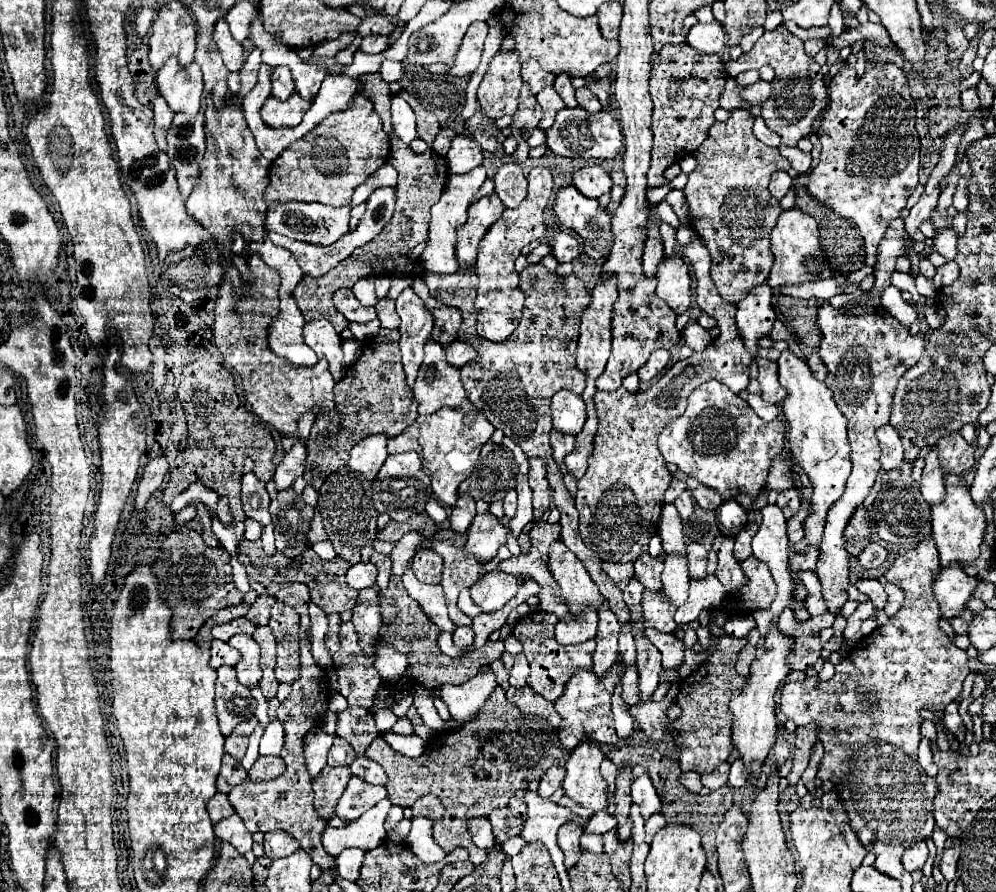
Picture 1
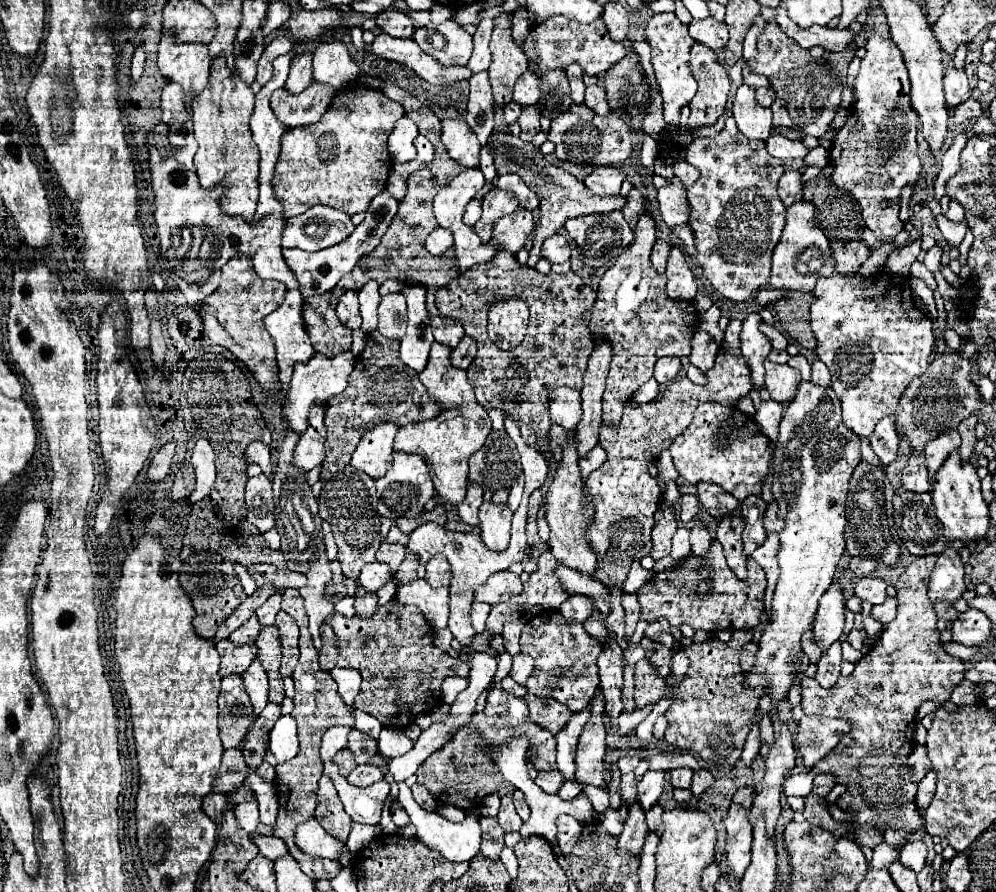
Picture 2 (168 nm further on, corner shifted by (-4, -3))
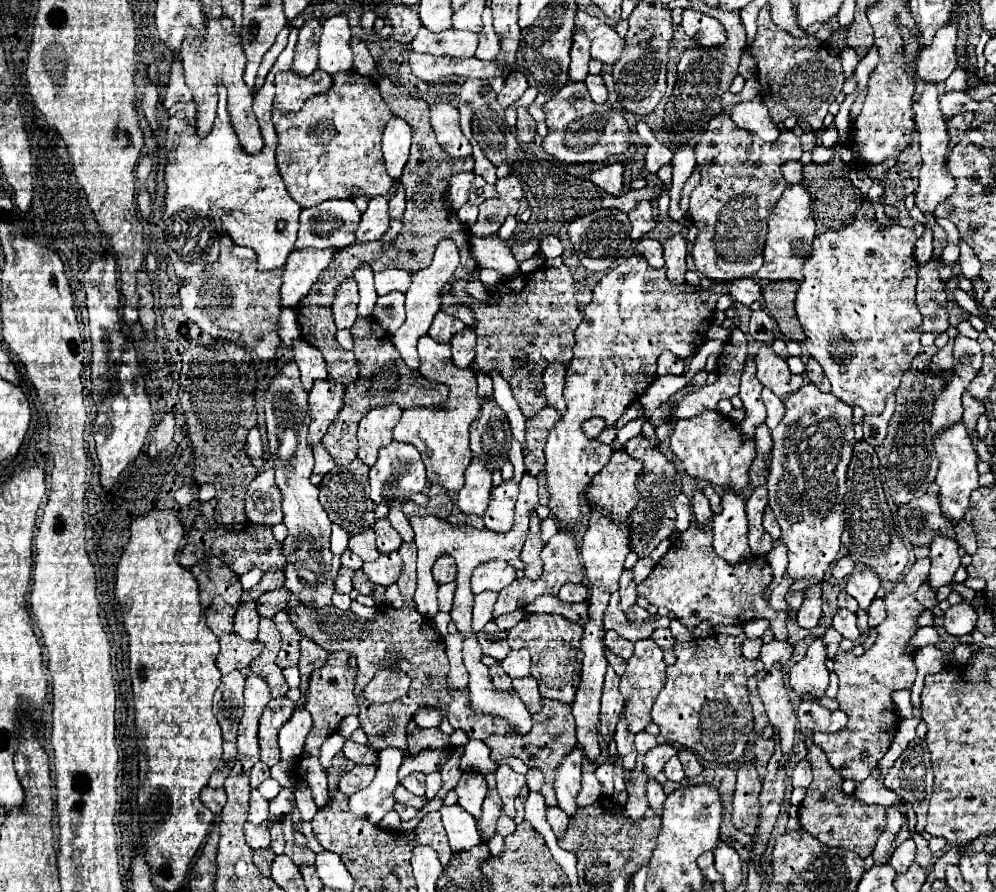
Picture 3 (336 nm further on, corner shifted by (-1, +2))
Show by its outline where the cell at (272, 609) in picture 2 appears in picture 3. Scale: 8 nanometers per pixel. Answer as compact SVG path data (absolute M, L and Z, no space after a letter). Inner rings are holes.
M284 588L262 594L262 596L256 600L258 614L264 616L264 618L274 618L274 614L276 614L278 610L284 610L288 598L290 598L290 592L284 590Z

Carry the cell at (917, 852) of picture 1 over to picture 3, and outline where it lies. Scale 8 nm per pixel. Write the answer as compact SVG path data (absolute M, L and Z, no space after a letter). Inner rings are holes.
M908 838L904 844L900 844L896 848L896 852L890 858L890 864L896 872L906 872L910 868L910 864L914 862L914 854L916 854L916 844L912 838Z

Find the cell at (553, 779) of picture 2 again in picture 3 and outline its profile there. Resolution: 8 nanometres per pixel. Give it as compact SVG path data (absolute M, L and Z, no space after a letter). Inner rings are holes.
M530 768L528 774L526 774L526 784L530 790L540 790L542 784L544 784L544 776L540 774L540 770L536 768Z

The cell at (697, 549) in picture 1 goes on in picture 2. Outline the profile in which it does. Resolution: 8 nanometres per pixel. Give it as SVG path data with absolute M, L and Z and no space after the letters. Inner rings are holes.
M695 523L691 527L691 547L693 547L693 555L707 555L709 545L711 545L709 529L703 523Z

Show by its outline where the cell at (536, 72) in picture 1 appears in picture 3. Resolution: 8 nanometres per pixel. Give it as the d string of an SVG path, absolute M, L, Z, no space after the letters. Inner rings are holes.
M514 70L514 72L506 78L506 84L504 84L504 88L502 88L500 96L498 96L498 104L504 106L504 108L508 108L508 106L514 104L526 90L528 90L528 82L526 82L524 74L518 72L518 70Z

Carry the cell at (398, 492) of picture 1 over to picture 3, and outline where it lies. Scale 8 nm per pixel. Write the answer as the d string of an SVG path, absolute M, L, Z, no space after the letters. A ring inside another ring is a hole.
M390 442L388 446L380 448L378 462L370 468L370 498L374 504L386 504L394 506L396 502L406 502L408 492L424 492L426 484L426 472L420 458L420 452L412 444L404 442Z

